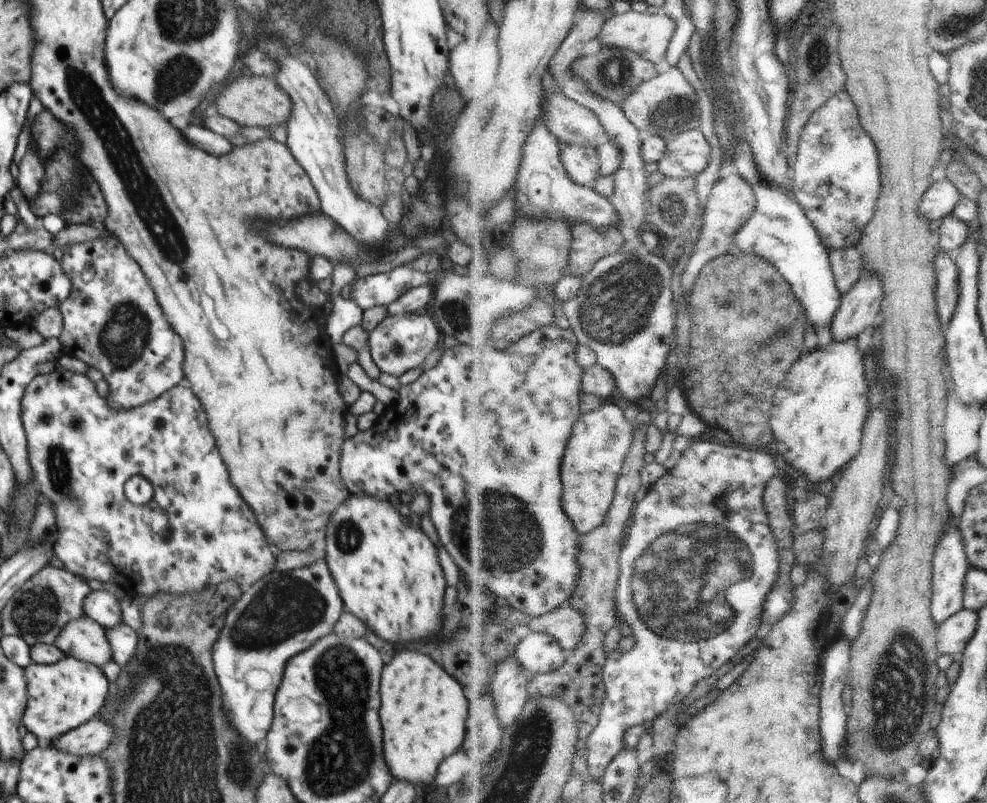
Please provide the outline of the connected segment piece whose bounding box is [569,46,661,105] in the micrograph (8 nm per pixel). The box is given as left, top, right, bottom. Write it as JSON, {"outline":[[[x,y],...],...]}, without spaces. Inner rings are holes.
{"outline":[[[603,46],[601,50],[592,55],[582,55],[578,58],[572,64],[569,78],[580,77],[592,85],[594,92],[598,92],[600,96],[606,96],[608,100],[614,100],[614,102],[622,105],[630,96],[640,90],[642,84],[660,75],[656,63],[640,56],[637,52]]]}

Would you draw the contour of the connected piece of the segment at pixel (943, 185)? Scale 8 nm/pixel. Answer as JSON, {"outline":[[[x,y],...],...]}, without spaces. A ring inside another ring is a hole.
{"outline":[[[950,180],[935,181],[933,186],[926,191],[918,212],[921,216],[926,216],[926,220],[942,219],[953,213],[956,204],[962,198],[964,196]]]}

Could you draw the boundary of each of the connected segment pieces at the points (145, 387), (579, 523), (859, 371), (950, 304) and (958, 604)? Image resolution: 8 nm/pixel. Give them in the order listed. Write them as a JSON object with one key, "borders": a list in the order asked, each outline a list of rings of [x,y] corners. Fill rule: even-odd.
{"borders":[[[[111,234],[106,238],[68,246],[61,259],[61,267],[72,283],[70,296],[59,306],[63,316],[63,327],[59,336],[62,353],[82,360],[84,364],[103,374],[110,390],[105,398],[106,406],[116,410],[138,408],[178,386],[184,378],[182,340],[166,322],[150,282],[124,245]]],[[[607,401],[602,408],[594,412],[583,413],[574,427],[563,467],[564,503],[566,514],[572,518],[574,526],[582,536],[590,535],[591,532],[597,531],[598,528],[602,528],[606,524],[606,519],[609,518],[610,509],[613,507],[614,499],[617,496],[618,483],[621,482],[622,473],[625,471],[626,459],[630,456],[638,427],[638,423],[629,420],[625,410],[610,401]]],[[[834,340],[828,348],[804,355],[782,384],[771,418],[775,448],[782,465],[799,471],[809,486],[838,480],[844,468],[858,458],[863,447],[862,432],[870,416],[870,384],[866,378],[866,356],[862,354],[858,340],[839,343]]],[[[942,250],[937,256],[938,276],[938,316],[942,316],[942,324],[950,324],[957,314],[961,300],[961,270],[958,269],[954,255]]],[[[949,522],[949,526],[946,528],[946,536],[938,544],[936,561],[933,566],[932,615],[937,623],[937,628],[940,628],[940,624],[952,619],[964,608],[965,576],[971,567],[969,555],[965,549],[965,537],[962,536],[961,528],[954,526],[952,522]]]]}

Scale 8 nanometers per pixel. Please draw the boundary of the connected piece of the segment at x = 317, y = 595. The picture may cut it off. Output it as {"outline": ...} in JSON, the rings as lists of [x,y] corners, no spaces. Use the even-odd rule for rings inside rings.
{"outline":[[[323,559],[310,566],[293,570],[274,569],[258,582],[254,582],[254,586],[250,586],[226,614],[220,638],[212,648],[212,660],[224,700],[226,720],[250,746],[262,748],[262,752],[266,750],[266,734],[274,718],[275,694],[286,662],[292,656],[306,652],[319,638],[332,634],[334,626],[344,613],[343,607],[336,583],[327,562]]]}

